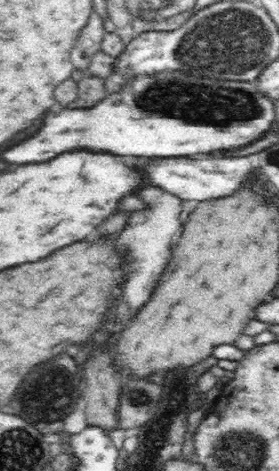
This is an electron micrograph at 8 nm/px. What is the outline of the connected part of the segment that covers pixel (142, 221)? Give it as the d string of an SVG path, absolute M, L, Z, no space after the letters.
M145 188L139 192L139 196L149 204L149 210L135 212L131 224L121 234L121 244L129 244L129 248L133 248L133 256L137 256L137 272L133 272L129 288L125 288L125 300L131 304L133 312L147 302L149 292L169 258L169 240L179 228L179 214L181 214L181 204L177 197L159 188Z

